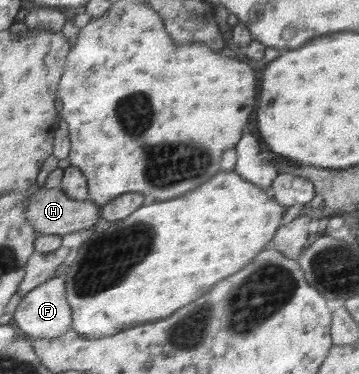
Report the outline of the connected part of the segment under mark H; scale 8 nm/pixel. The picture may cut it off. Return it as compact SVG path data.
M62 187L56 188L38 188L37 192L29 192L29 200L27 200L29 212L29 221L37 228L41 235L62 235L94 229L100 224L102 219L103 207L96 204L92 198L88 200L80 200L72 198Z

